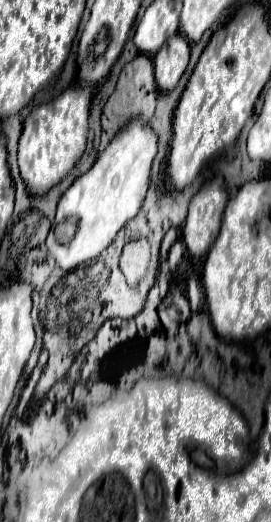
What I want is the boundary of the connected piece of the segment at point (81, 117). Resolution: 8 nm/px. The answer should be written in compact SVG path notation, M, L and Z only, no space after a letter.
M73 85L57 99L35 107L23 121L23 135L19 139L19 171L27 189L35 195L45 195L81 159L87 147L87 119L93 91L89 87Z

